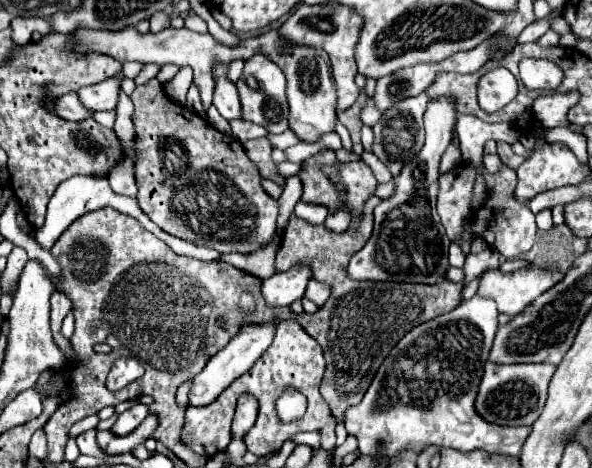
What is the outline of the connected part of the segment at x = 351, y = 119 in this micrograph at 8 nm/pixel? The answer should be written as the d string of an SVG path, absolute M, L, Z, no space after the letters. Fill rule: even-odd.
M361 90L361 92L359 92L357 102L355 102L351 108L347 108L347 110L343 110L343 112L339 112L339 114L337 114L339 122L349 130L353 144L361 142L361 128L363 128L361 110L363 110L365 102L367 102L367 92L365 92L365 90Z

